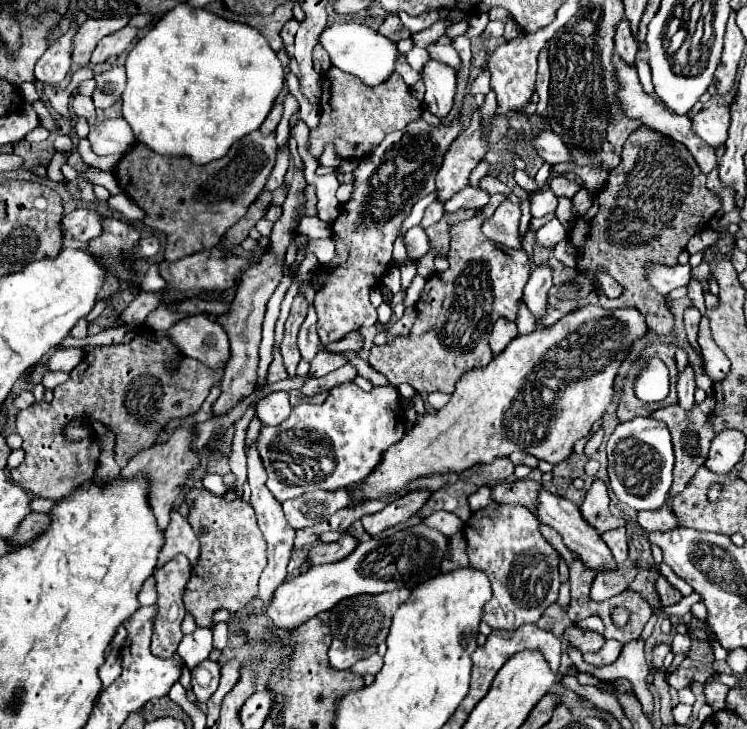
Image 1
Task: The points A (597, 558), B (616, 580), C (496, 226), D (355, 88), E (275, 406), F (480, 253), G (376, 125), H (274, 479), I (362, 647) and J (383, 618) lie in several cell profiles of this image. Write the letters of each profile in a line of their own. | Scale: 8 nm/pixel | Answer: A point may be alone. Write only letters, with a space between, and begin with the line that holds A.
A
B
C
D G
E
F
H
I J

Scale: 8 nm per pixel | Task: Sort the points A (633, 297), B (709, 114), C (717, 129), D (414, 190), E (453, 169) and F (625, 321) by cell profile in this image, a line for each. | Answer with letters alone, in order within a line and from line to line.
A
B C
D
E
F

